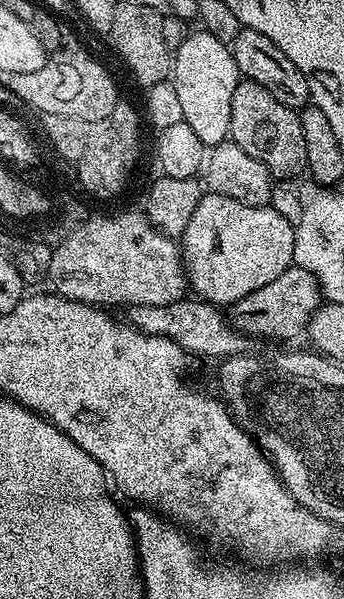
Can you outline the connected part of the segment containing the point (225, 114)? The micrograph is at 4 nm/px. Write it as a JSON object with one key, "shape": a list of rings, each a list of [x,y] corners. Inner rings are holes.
{"shape":[[[204,30],[190,31],[187,42],[179,46],[179,50],[171,56],[171,79],[175,86],[175,94],[179,94],[179,102],[183,106],[183,120],[207,146],[221,144],[229,136],[231,126],[231,98],[235,98],[235,86],[243,77],[235,66],[232,47],[228,43],[215,38],[214,34]]]}

